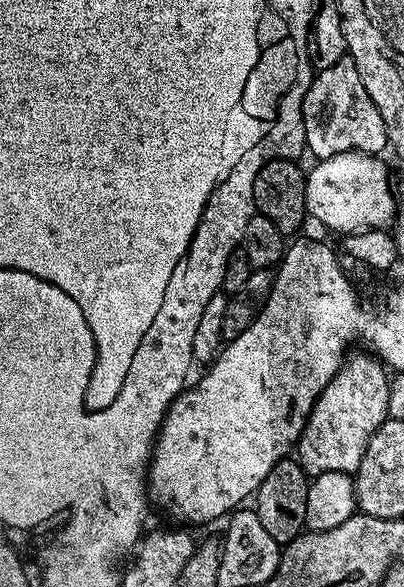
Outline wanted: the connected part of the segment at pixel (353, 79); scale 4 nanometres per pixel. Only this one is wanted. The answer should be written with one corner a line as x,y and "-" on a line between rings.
348,57
335,61
331,69
316,72
308,89
304,92
301,106
303,121
304,146
314,160
335,157
348,151
362,151
365,155
377,155
386,150
387,140
383,117
379,117
379,109
375,109
375,101
363,86
363,77
355,69
355,61

